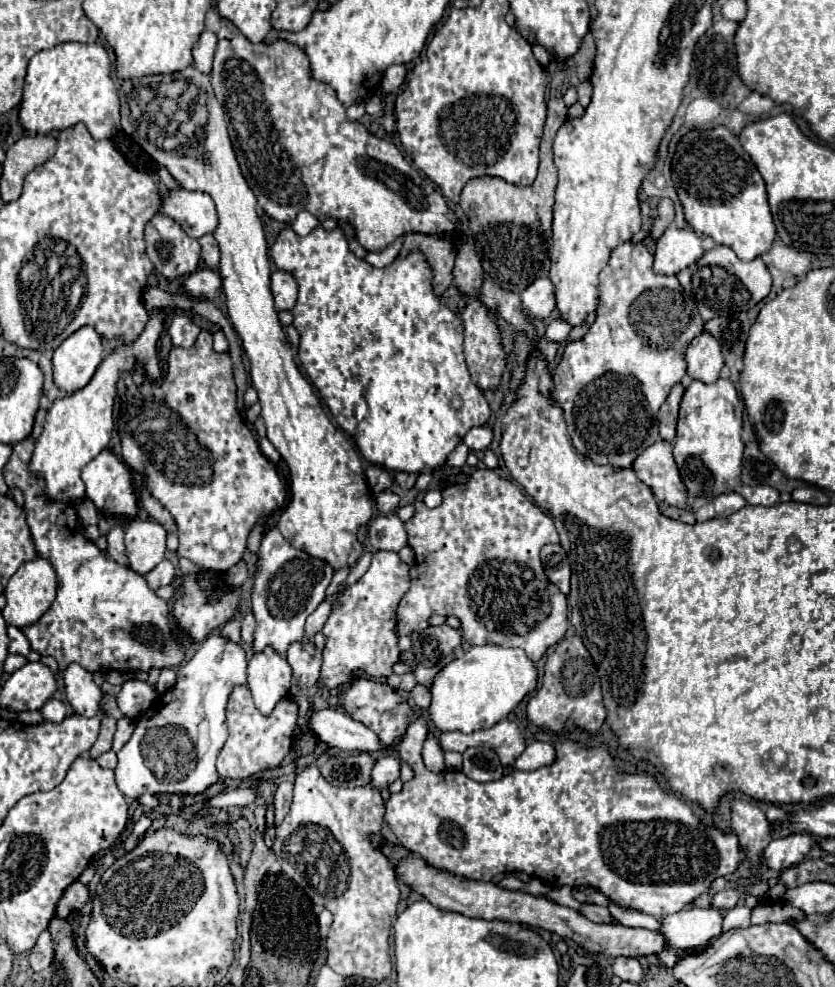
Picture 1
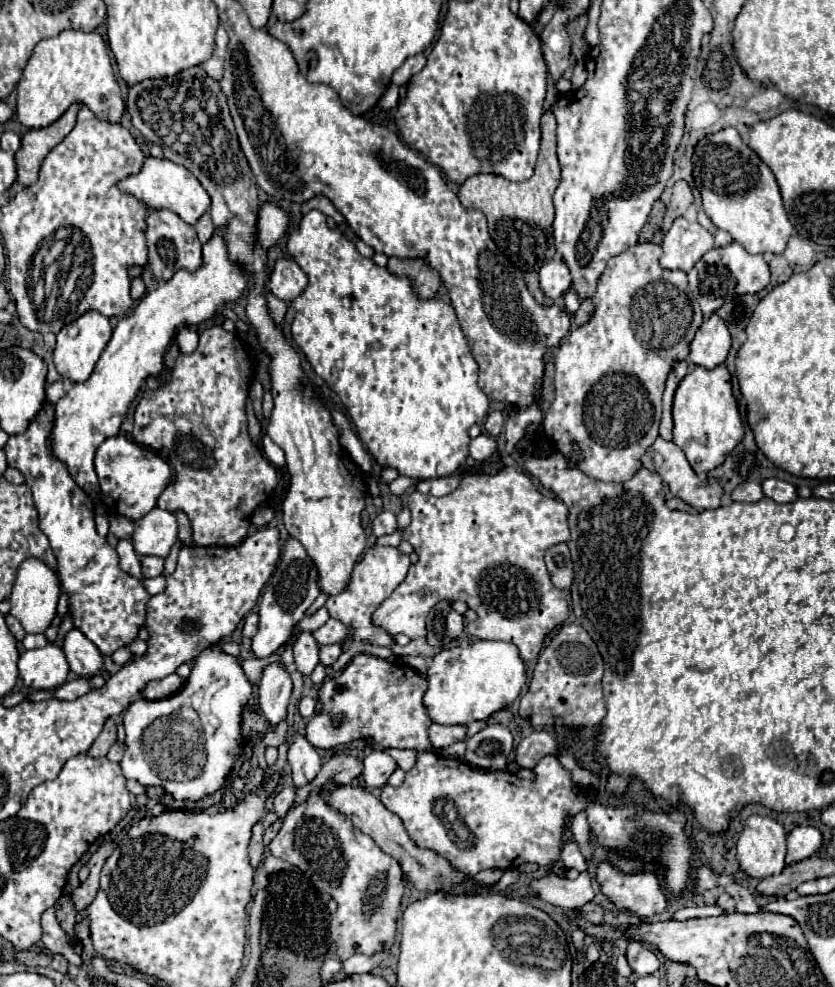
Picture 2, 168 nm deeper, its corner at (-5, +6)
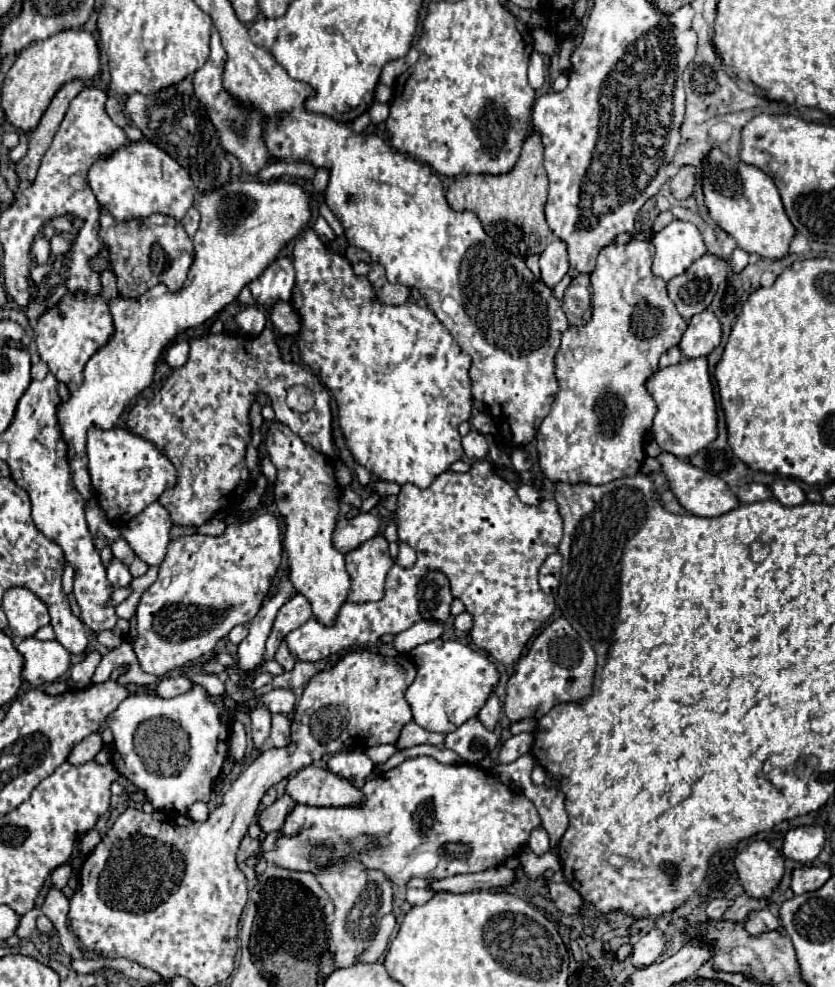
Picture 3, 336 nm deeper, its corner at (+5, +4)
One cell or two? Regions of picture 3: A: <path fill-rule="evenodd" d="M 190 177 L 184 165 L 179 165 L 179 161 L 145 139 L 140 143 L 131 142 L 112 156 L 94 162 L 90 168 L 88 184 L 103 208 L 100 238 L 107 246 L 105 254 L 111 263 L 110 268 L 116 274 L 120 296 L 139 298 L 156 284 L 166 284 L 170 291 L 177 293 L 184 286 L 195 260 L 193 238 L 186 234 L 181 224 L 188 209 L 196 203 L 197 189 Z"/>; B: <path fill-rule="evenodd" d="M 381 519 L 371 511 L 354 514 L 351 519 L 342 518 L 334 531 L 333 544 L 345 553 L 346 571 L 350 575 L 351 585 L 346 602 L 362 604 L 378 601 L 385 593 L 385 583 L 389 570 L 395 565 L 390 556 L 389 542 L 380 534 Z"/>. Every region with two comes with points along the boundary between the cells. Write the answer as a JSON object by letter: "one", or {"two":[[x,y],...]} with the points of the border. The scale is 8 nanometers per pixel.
{"A":{"two":[[103,211],[108,211],[118,220],[142,218],[159,212],[180,221]]},"B":{"two":[[381,534],[374,535],[345,553]]}}

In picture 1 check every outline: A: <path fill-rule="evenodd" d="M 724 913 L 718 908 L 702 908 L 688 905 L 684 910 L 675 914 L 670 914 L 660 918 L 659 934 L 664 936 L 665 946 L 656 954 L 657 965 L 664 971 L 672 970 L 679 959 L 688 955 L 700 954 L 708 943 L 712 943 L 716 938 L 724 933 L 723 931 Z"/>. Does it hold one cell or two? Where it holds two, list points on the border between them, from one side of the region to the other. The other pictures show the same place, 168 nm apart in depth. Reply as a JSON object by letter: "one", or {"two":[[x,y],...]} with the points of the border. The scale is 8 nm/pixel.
{"A":"one"}

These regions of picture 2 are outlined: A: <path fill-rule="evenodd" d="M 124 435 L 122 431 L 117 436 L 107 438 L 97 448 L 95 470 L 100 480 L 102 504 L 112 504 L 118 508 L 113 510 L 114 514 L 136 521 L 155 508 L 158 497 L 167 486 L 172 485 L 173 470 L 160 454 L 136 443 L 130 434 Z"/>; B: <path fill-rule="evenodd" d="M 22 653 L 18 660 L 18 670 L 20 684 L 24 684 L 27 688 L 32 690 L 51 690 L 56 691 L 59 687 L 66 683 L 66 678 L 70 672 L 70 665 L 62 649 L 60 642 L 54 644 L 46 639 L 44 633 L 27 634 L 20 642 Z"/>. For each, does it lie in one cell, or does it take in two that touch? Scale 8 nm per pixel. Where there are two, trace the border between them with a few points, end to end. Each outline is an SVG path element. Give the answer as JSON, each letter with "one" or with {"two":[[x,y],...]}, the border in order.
{"A":"one","B":{"two":[[49,643],[35,647],[22,651]]}}

